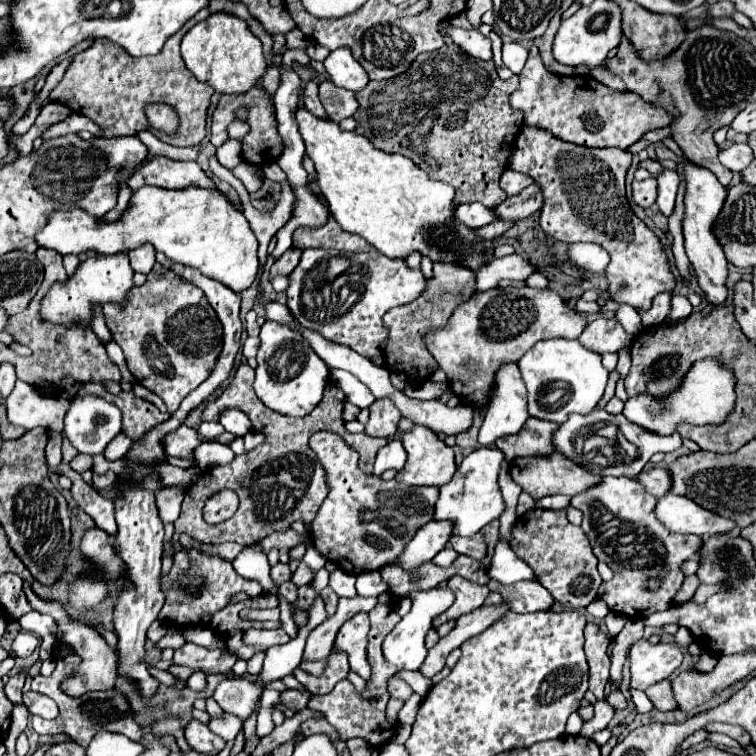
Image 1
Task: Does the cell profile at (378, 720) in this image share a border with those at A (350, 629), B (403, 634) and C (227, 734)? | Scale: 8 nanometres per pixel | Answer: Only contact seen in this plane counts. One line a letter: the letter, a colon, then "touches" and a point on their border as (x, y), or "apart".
A: touches (368, 635)
B: touches (382, 644)
C: apart

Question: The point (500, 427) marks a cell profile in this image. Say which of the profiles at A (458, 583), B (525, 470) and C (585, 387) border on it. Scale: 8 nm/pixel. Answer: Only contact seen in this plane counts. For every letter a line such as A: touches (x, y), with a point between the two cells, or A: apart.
A: apart
B: apart
C: touches (526, 388)

